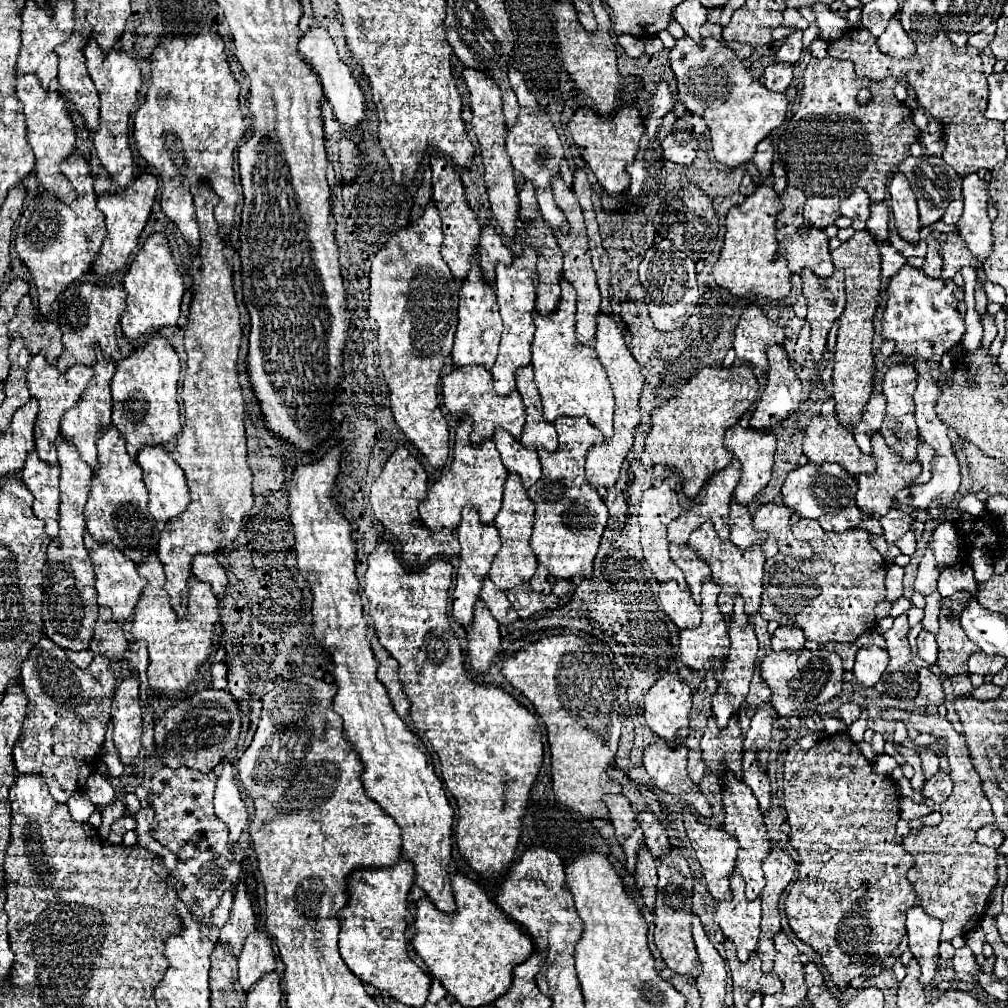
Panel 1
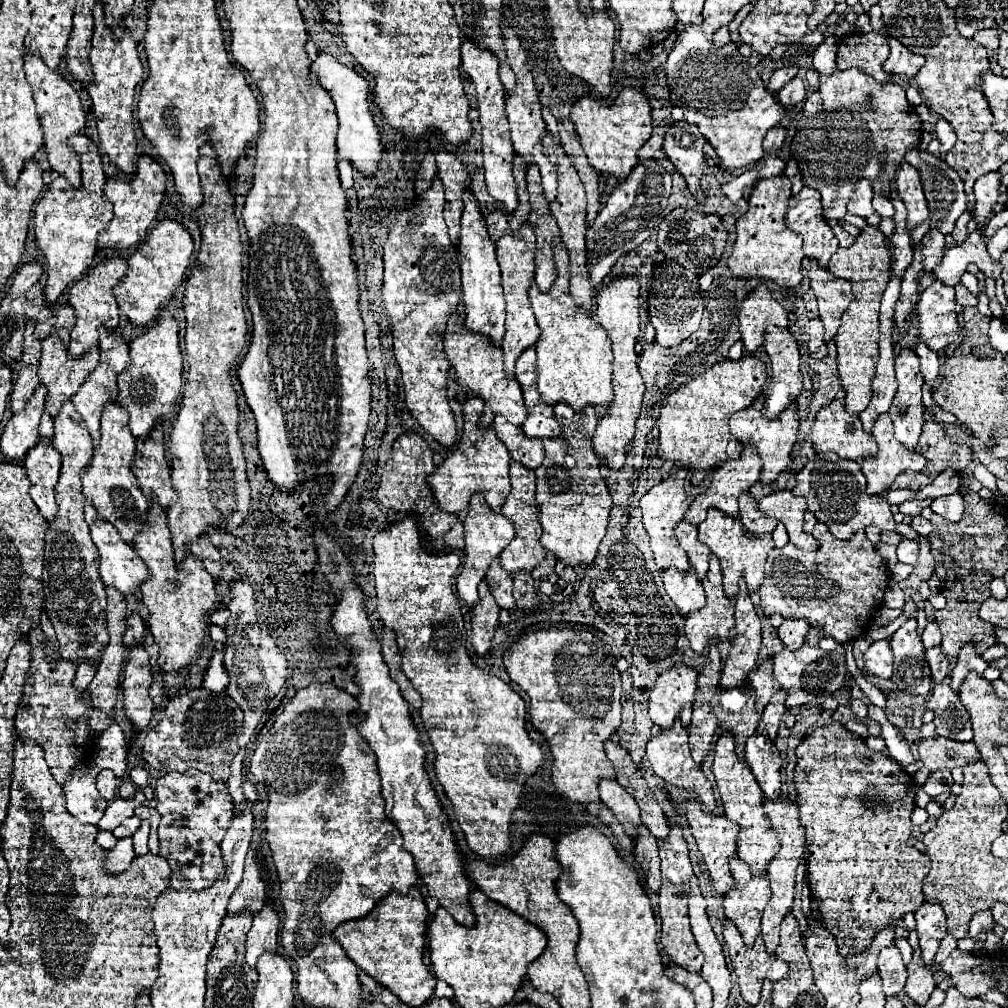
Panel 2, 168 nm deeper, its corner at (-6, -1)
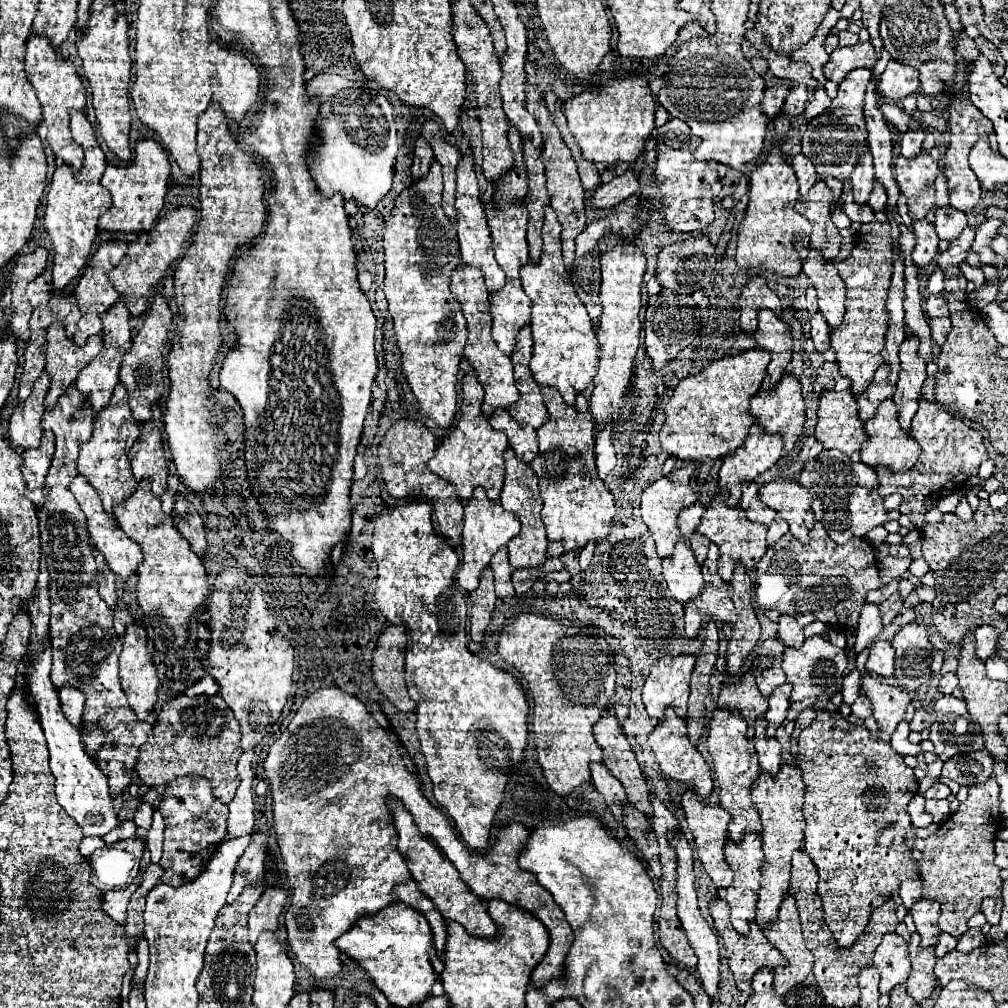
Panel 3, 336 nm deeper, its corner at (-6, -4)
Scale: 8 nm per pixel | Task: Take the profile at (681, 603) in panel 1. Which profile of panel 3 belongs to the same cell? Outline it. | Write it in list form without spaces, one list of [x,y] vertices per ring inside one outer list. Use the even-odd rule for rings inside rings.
[[[678,541],[672,557],[666,557],[662,561],[662,567],[662,575],[668,583],[668,589],[678,603],[686,605],[704,589],[700,565],[696,563],[692,549],[684,541]]]

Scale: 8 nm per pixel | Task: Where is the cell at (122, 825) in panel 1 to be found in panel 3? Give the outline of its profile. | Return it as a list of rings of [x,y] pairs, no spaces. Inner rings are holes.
[[[122,821],[118,827],[114,827],[110,833],[106,833],[106,837],[102,837],[102,839],[104,839],[104,843],[108,845],[108,843],[116,843],[116,841],[128,839],[128,837],[132,837],[134,833],[136,833],[134,821]]]

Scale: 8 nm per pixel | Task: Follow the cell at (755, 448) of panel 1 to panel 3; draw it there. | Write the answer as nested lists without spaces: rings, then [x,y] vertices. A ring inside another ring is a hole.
[[[785,372],[778,385],[774,385],[774,389],[760,387],[760,391],[750,401],[750,413],[768,433],[782,433],[784,451],[790,451],[800,437],[802,425],[806,421],[806,407],[800,393],[800,382],[792,373]]]

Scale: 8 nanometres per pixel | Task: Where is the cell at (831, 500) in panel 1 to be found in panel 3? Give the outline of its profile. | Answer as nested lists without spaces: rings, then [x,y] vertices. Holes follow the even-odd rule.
[[[822,451],[818,457],[808,461],[800,475],[800,485],[808,487],[814,495],[814,517],[826,527],[830,539],[838,545],[888,521],[886,509],[882,507],[882,497],[878,493],[876,471],[860,461],[852,461],[842,451]]]

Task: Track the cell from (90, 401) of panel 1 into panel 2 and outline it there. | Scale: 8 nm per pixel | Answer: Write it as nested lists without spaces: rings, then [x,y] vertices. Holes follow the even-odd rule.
[[[102,330],[100,332],[100,364],[98,368],[88,376],[88,380],[82,384],[82,388],[72,396],[72,404],[74,408],[82,414],[82,420],[92,436],[92,444],[94,448],[100,442],[100,414],[104,410],[106,404],[114,404],[118,398],[118,390],[116,390],[116,376],[118,372],[122,372],[128,366],[128,344],[110,330]]]

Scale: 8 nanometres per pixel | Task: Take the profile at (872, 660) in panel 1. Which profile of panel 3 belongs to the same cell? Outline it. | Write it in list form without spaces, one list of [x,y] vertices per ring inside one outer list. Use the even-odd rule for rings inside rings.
[[[876,641],[870,647],[866,671],[876,673],[880,677],[894,675],[894,647],[890,645],[890,641]]]

